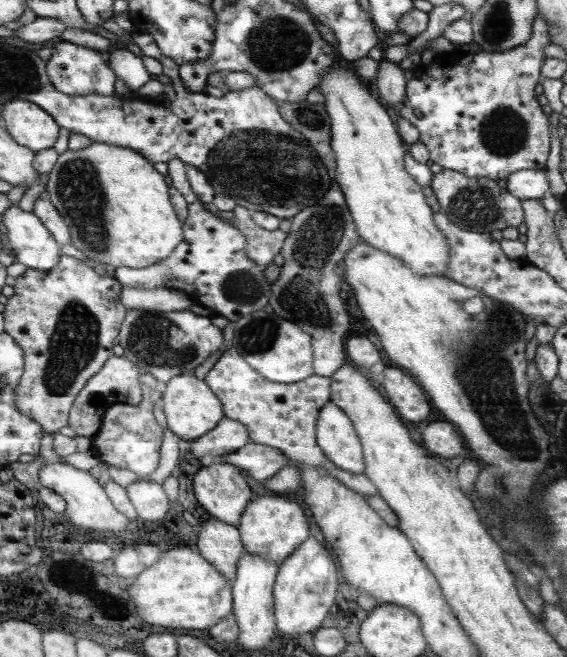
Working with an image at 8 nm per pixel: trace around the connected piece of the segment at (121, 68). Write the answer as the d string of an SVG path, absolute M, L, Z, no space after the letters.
M128 48L117 49L108 54L114 72L118 74L118 78L124 80L131 93L151 80L151 74L144 66L145 58L143 56L132 53Z

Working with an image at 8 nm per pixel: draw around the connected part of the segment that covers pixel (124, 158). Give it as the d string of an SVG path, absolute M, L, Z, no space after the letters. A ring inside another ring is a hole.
M101 142L92 143L83 150L70 149L60 156L47 177L45 194L64 215L72 230L72 244L86 254L88 260L99 260L104 265L112 264L114 268L146 268L168 259L184 240L184 224L174 212L164 176L154 170L154 165L130 147Z

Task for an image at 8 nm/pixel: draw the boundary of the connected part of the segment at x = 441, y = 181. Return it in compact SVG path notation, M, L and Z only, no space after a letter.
M442 170L434 174L431 189L437 196L440 210L462 228L476 233L491 233L493 230L517 228L525 222L525 209L521 199L496 183L495 180L467 177L454 170Z

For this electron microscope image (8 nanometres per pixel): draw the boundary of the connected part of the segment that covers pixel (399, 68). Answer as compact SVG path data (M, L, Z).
M383 58L378 64L374 88L379 99L387 105L403 106L407 90L404 66Z

